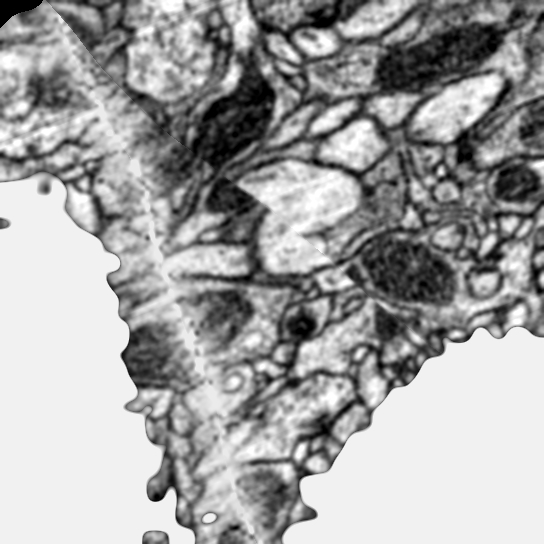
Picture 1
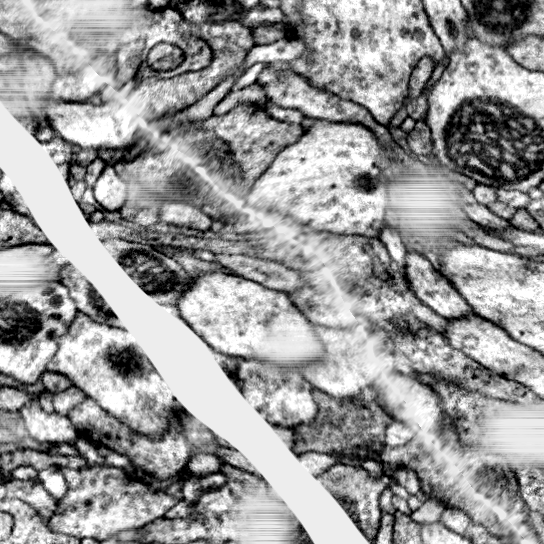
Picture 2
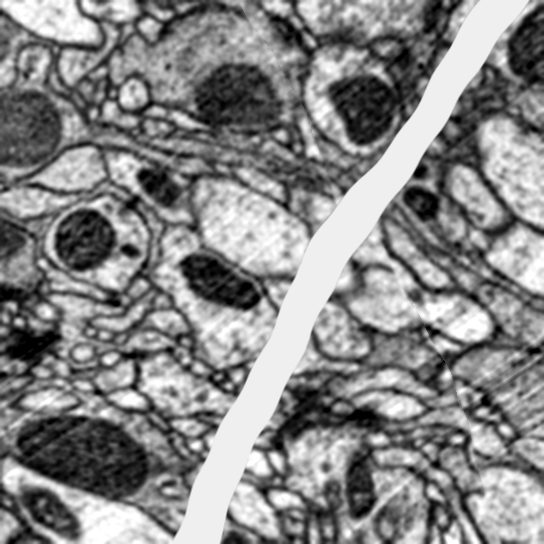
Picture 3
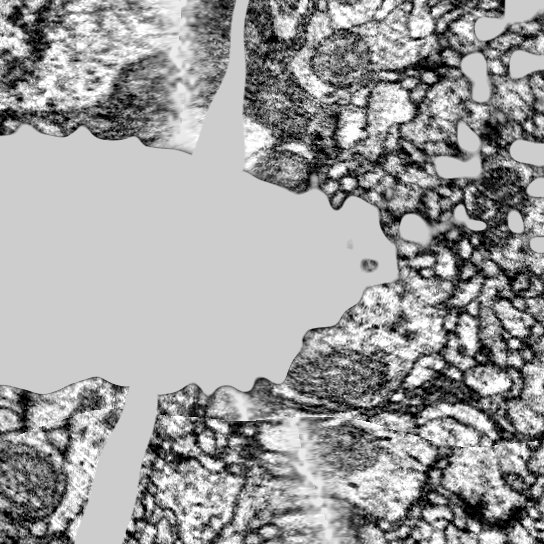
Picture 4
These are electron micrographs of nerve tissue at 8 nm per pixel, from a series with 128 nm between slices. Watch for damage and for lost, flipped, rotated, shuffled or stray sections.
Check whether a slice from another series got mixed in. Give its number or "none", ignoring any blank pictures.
4

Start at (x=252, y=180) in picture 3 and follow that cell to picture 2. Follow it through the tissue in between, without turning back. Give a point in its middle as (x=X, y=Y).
(x=251, y=268)

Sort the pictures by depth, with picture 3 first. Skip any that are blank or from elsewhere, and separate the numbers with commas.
3, 2, 1

